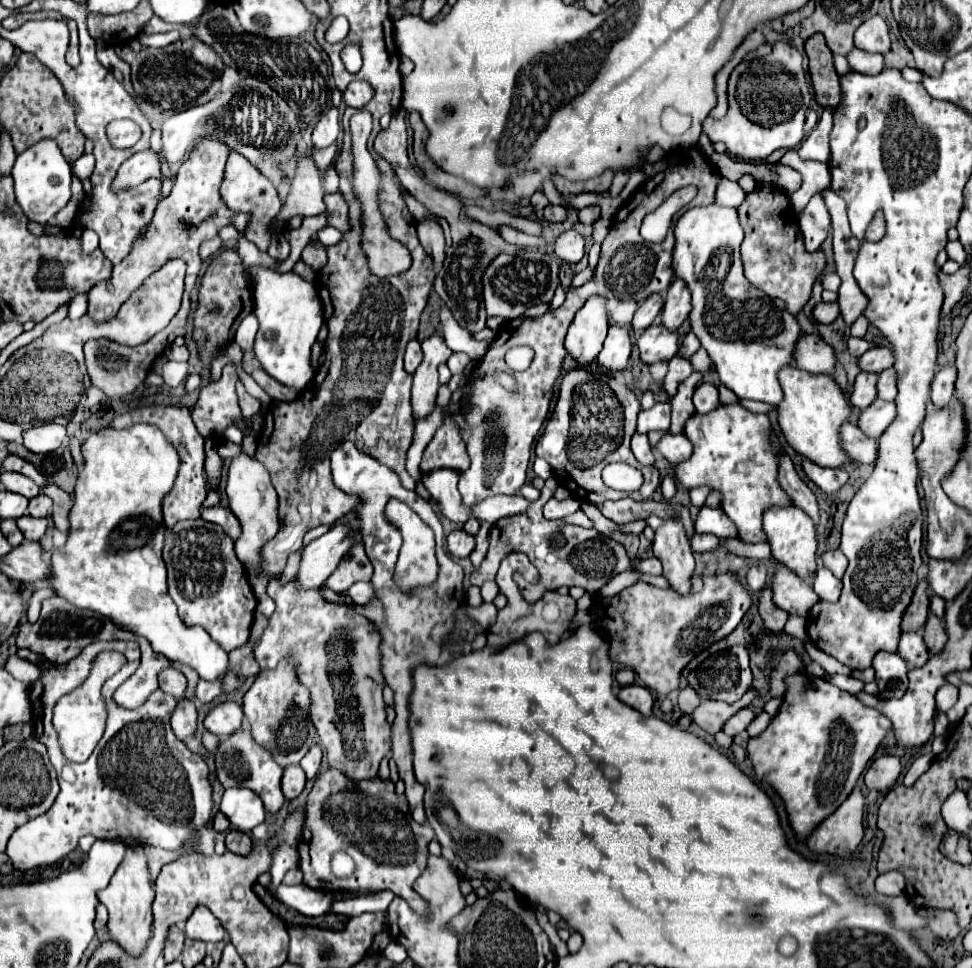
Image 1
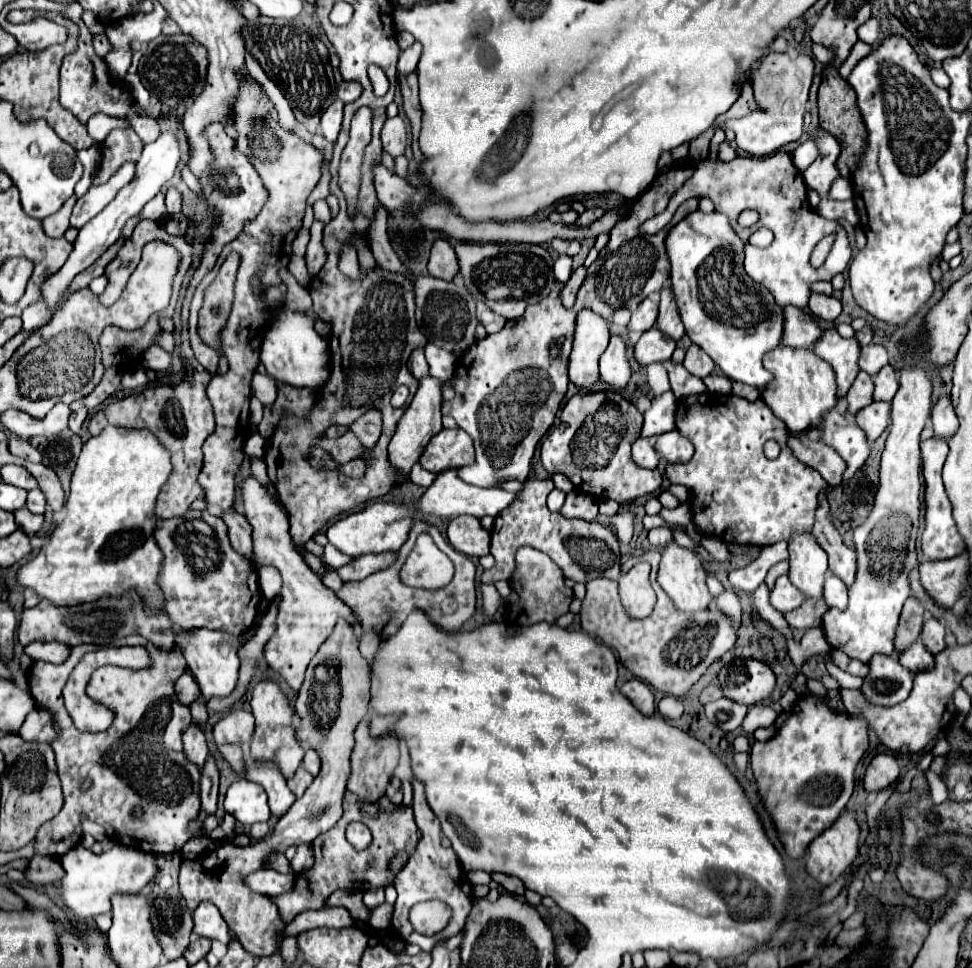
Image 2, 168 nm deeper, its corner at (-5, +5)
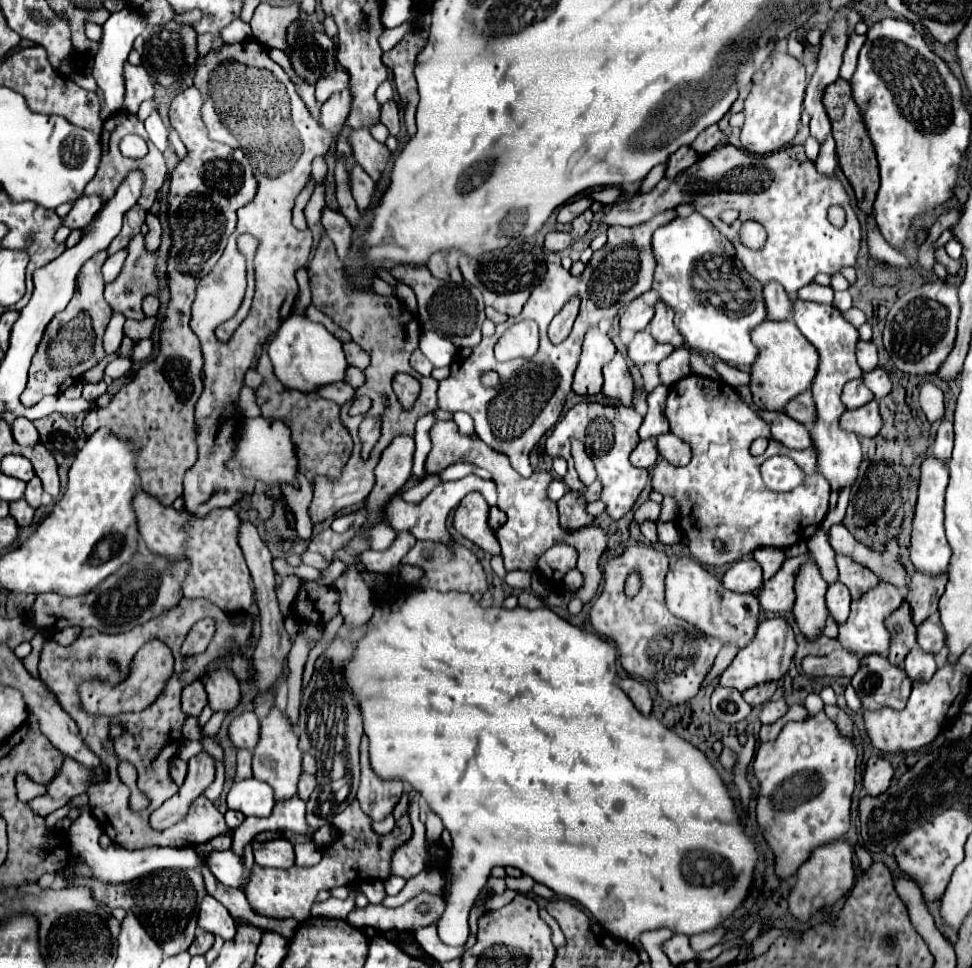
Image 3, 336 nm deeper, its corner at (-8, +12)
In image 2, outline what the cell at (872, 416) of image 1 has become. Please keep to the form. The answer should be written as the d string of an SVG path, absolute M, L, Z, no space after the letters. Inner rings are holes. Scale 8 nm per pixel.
M872 402L856 414L854 420L866 432L866 438L870 442L874 442L886 430L888 420L890 420L888 410L890 410L888 402Z

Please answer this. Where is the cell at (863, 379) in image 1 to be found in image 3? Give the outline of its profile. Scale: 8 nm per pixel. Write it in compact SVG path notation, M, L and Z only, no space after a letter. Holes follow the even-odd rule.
M853 379L843 389L841 399L843 399L843 403L845 403L847 409L857 409L857 407L869 403L873 399L873 395L871 395L871 389L863 383L863 379Z

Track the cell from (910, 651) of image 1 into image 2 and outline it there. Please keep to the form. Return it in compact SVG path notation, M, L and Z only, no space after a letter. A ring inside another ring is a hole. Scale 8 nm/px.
M918 640L914 642L908 650L904 650L900 656L898 656L900 664L904 668L908 668L912 674L920 672L920 670L932 670L934 666L934 656L924 648L924 644Z

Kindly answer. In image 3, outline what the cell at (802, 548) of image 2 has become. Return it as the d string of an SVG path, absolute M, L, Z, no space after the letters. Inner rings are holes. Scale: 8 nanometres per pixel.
M813 559L805 561L795 577L797 601L793 607L793 617L807 639L821 635L821 629L827 621L827 581L821 577L821 571Z

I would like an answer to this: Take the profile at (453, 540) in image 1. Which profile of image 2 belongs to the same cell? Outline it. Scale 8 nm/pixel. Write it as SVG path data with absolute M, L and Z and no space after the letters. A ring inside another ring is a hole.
M456 516L448 524L450 544L466 556L486 556L490 552L490 532L482 528L478 518Z

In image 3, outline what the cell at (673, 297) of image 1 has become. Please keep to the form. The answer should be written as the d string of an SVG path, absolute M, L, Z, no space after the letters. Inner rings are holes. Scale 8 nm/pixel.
M657 301L657 305L655 305L655 317L649 323L649 329L651 329L651 335L659 343L671 343L673 347L681 347L683 345L683 335L673 325L673 311L663 301Z

